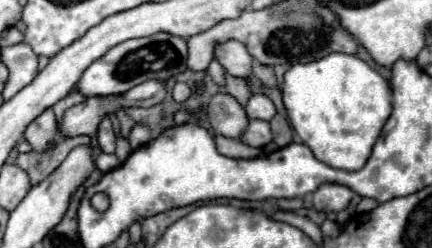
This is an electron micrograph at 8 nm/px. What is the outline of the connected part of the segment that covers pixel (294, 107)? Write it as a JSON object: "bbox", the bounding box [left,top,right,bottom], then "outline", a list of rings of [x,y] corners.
{"bbox":[284,53,392,171],"outline":[[[330,53],[318,61],[296,63],[286,71],[284,105],[288,121],[318,161],[344,171],[358,171],[368,161],[372,147],[392,113],[390,85],[356,55]]]}

